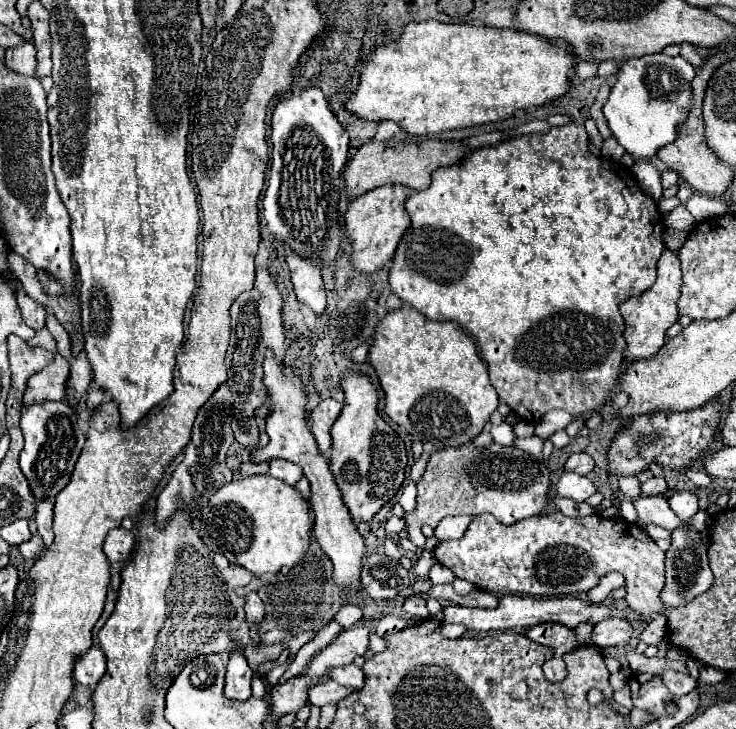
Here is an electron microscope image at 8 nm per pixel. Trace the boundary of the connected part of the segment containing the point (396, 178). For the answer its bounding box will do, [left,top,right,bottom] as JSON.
[343,139,469,199]

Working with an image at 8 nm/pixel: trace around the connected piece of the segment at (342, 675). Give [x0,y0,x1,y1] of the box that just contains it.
[329,663,365,689]

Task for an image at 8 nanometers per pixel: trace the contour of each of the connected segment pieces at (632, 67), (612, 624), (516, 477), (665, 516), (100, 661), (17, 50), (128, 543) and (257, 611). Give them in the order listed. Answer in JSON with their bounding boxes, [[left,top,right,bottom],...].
[[603,53,695,201],[593,617,633,647],[405,443,549,548],[633,495,681,531],[73,647,105,689],[5,43,35,75],[103,527,135,563],[245,593,265,627]]

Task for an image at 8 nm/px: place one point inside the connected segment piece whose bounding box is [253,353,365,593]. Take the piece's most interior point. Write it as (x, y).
(290, 439)

